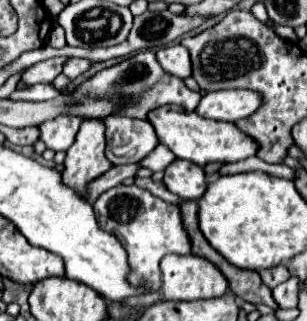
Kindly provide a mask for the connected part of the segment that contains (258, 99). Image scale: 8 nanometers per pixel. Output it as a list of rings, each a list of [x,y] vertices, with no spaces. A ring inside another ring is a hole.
[[[216,90],[208,92],[198,108],[196,114],[204,118],[236,122],[242,118],[252,116],[262,104],[262,94],[256,90]]]

